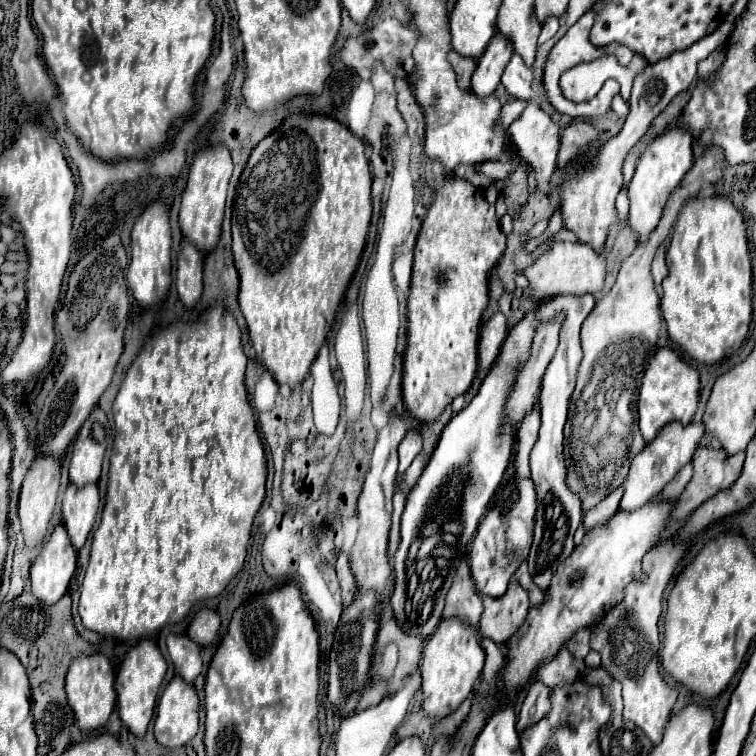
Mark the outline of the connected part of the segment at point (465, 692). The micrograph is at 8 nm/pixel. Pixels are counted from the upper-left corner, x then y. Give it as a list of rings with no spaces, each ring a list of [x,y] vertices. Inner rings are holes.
[[[454,617],[440,621],[434,635],[426,641],[422,651],[422,697],[424,697],[424,711],[430,717],[442,719],[450,715],[470,695],[484,667],[484,649],[480,641],[482,637],[474,627]]]

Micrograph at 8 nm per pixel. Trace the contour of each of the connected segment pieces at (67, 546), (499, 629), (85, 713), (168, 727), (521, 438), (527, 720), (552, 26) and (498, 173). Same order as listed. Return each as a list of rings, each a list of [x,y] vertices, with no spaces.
[[[56,525],[30,567],[34,597],[46,605],[54,605],[66,593],[74,569],[76,549],[68,539],[66,529]]]
[[[516,579],[510,581],[502,597],[482,597],[482,605],[480,633],[498,645],[504,645],[522,627],[530,609],[528,593]]]
[[[82,655],[76,657],[70,663],[70,669],[66,673],[66,695],[70,701],[70,707],[74,709],[76,721],[82,731],[94,731],[102,727],[116,703],[116,693],[114,693],[114,669],[112,663],[108,661],[106,655]]]
[[[174,677],[158,699],[154,737],[162,747],[186,745],[198,733],[198,695],[182,677]]]
[[[534,403],[532,413],[522,421],[522,427],[520,427],[518,439],[516,439],[516,473],[518,475],[530,477],[528,457],[530,457],[530,451],[536,443],[538,429],[540,429],[540,405]]]
[[[534,681],[530,687],[528,687],[528,693],[526,693],[526,699],[522,703],[522,709],[520,709],[520,715],[518,715],[518,733],[526,731],[528,725],[534,725],[538,723],[546,713],[550,711],[550,701],[548,701],[548,687],[540,681]]]
[[[548,19],[546,21],[546,25],[542,25],[542,33],[540,33],[540,39],[538,39],[538,43],[542,45],[542,43],[546,43],[546,41],[550,41],[552,37],[556,37],[556,33],[558,33],[558,29],[560,29],[560,25],[558,25],[558,19]]]
[[[488,161],[488,163],[482,163],[482,165],[476,165],[476,169],[478,169],[478,175],[490,177],[490,181],[506,179],[512,173],[510,161]]]

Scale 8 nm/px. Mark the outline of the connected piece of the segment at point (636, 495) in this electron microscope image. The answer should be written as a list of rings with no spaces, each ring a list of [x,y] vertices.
[[[670,423],[666,425],[658,437],[648,443],[644,447],[642,453],[638,453],[634,459],[632,459],[632,465],[630,465],[630,473],[624,481],[624,497],[620,501],[620,509],[624,511],[632,511],[632,509],[638,509],[642,507],[644,503],[648,503],[650,499],[654,499],[670,481],[672,477],[694,457],[694,451],[698,449],[700,445],[700,439],[704,437],[704,423],[690,423],[690,425],[678,425],[678,423]]]

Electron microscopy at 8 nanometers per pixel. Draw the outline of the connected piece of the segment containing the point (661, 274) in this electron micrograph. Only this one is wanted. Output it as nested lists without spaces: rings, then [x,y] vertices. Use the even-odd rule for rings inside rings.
[[[662,243],[656,251],[656,257],[654,257],[654,265],[652,265],[652,277],[654,277],[654,285],[660,287],[662,279],[666,277],[666,263],[664,263],[664,253],[666,253],[666,243]]]

